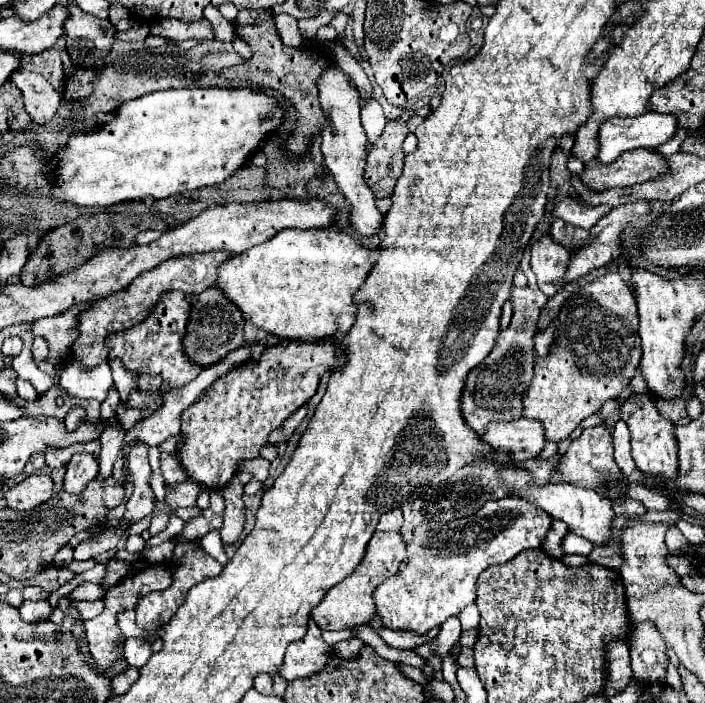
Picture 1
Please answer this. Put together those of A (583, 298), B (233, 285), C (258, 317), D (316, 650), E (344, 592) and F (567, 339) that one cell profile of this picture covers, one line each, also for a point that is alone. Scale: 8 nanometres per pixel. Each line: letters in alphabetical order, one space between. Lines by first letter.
A F
B C
D
E

